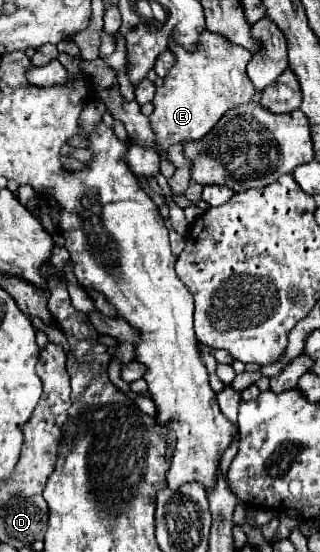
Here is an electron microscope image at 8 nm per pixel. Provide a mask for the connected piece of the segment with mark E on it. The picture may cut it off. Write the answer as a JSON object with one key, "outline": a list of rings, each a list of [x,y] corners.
{"outline":[[[203,32],[197,52],[187,52],[175,42],[171,44],[171,52],[177,54],[177,64],[165,76],[163,86],[157,88],[153,98],[155,110],[149,116],[151,128],[163,150],[177,142],[201,140],[229,108],[249,102],[255,94],[255,88],[245,72],[251,58],[249,50],[227,42],[223,36]]]}

